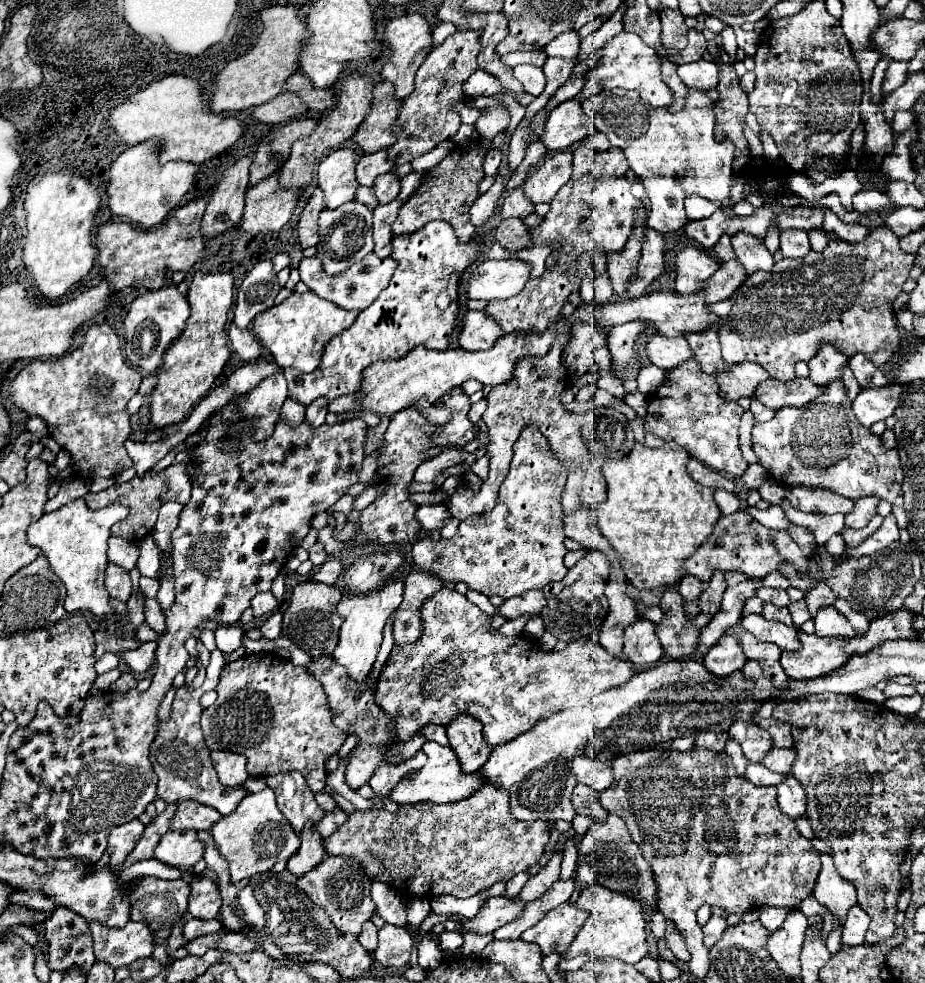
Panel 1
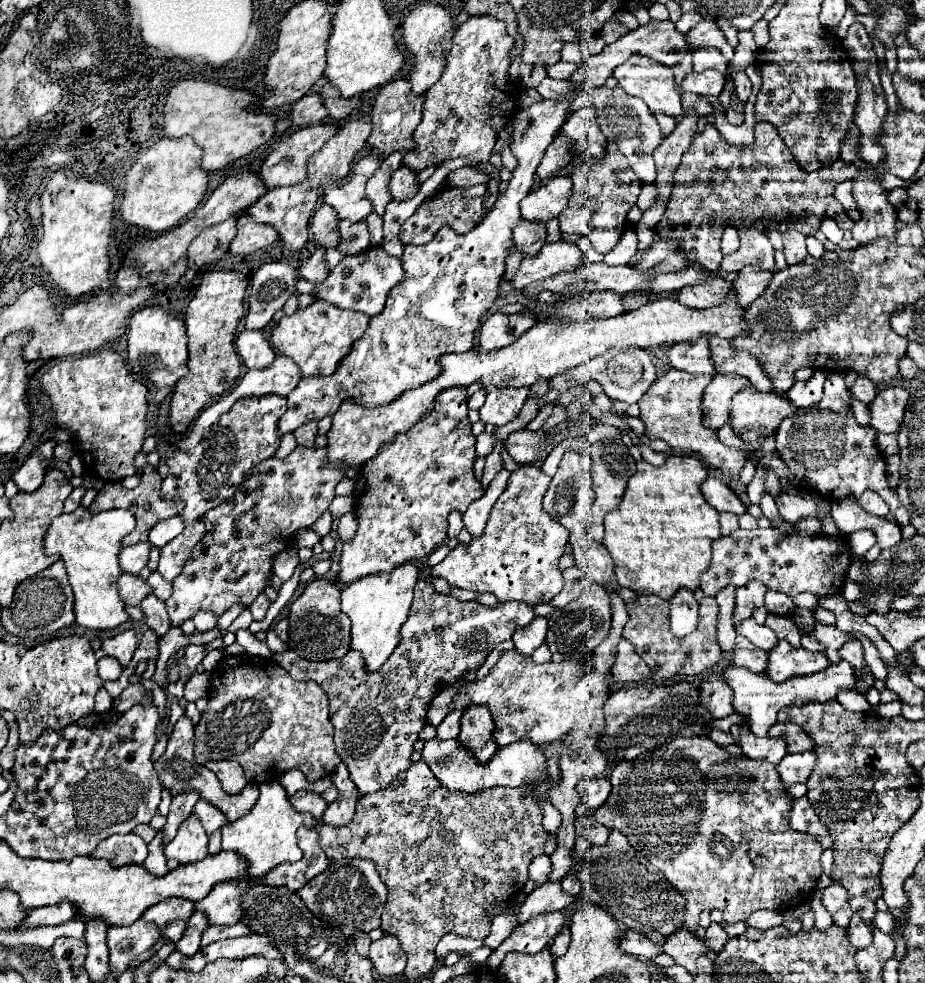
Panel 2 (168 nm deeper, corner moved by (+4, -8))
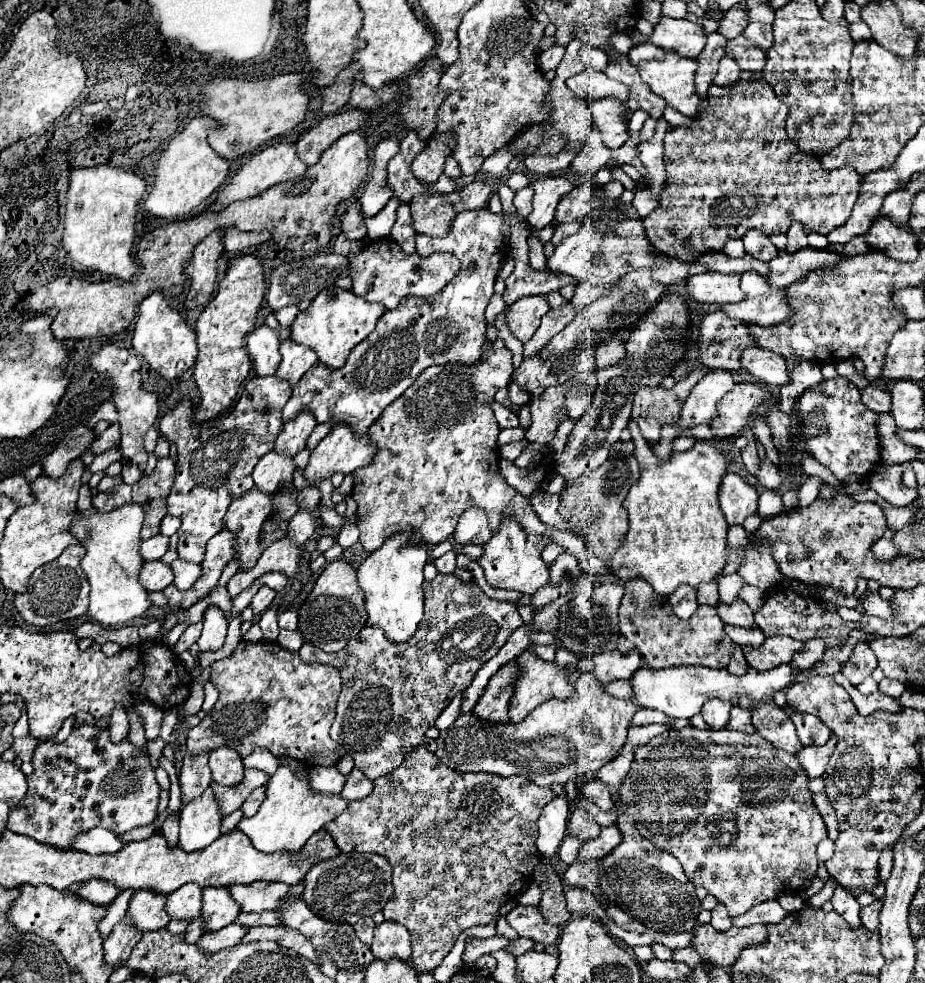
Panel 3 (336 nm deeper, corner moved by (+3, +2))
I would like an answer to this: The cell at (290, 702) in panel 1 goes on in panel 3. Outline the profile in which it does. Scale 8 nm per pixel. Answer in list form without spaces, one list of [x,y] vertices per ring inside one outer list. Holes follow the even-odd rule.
[[[241,642],[231,658],[219,660],[209,668],[209,680],[219,690],[219,700],[211,712],[201,720],[199,726],[191,728],[187,738],[187,758],[183,758],[183,768],[179,774],[181,782],[181,798],[189,802],[205,792],[211,784],[209,770],[209,754],[219,746],[229,746],[241,754],[241,758],[249,756],[255,748],[267,748],[277,758],[295,758],[307,768],[313,766],[333,766],[343,754],[343,746],[339,746],[329,736],[329,728],[335,720],[335,706],[341,692],[341,676],[339,670],[327,664],[307,664],[299,658],[299,652],[289,652],[277,642]]]

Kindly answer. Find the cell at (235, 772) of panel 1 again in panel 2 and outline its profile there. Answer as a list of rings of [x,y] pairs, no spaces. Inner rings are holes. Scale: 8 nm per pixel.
[[[234,760],[206,762],[206,768],[210,768],[218,776],[218,780],[220,780],[226,794],[238,794],[248,784],[242,766],[238,762],[234,762]]]

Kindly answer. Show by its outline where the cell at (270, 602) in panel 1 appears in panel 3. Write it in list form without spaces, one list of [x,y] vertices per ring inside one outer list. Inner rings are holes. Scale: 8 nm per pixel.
[[[261,586],[261,588],[259,588],[259,592],[255,594],[253,602],[251,602],[253,614],[255,614],[255,616],[263,614],[263,612],[265,612],[265,610],[267,610],[267,608],[273,604],[275,596],[277,596],[277,592],[275,592],[273,588],[269,588],[269,586]]]

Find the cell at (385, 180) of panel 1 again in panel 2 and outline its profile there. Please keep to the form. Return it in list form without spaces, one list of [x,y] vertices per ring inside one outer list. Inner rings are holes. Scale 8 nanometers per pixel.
[[[398,168],[388,182],[388,190],[392,194],[392,200],[408,200],[408,198],[416,196],[418,186],[420,184],[414,176],[414,170],[410,170],[410,168]]]

